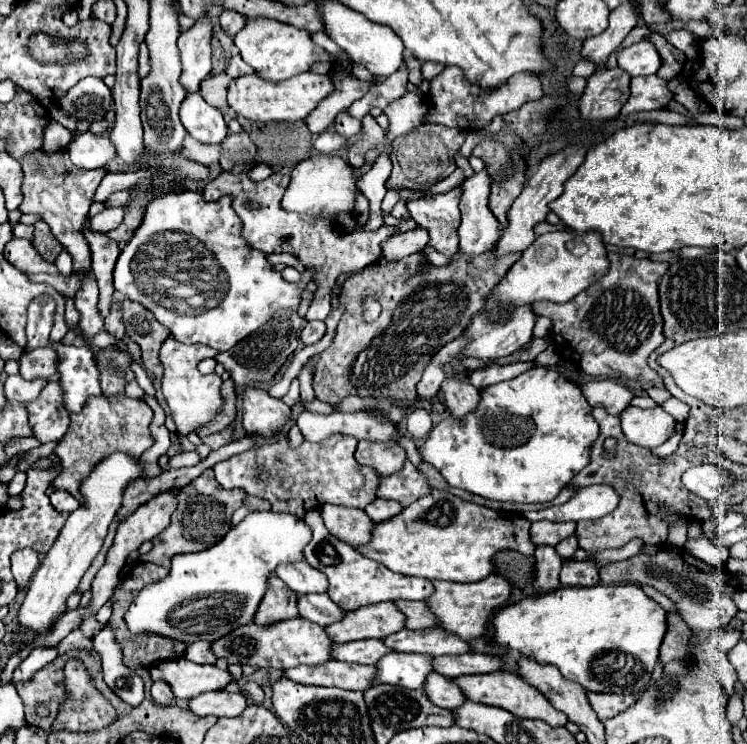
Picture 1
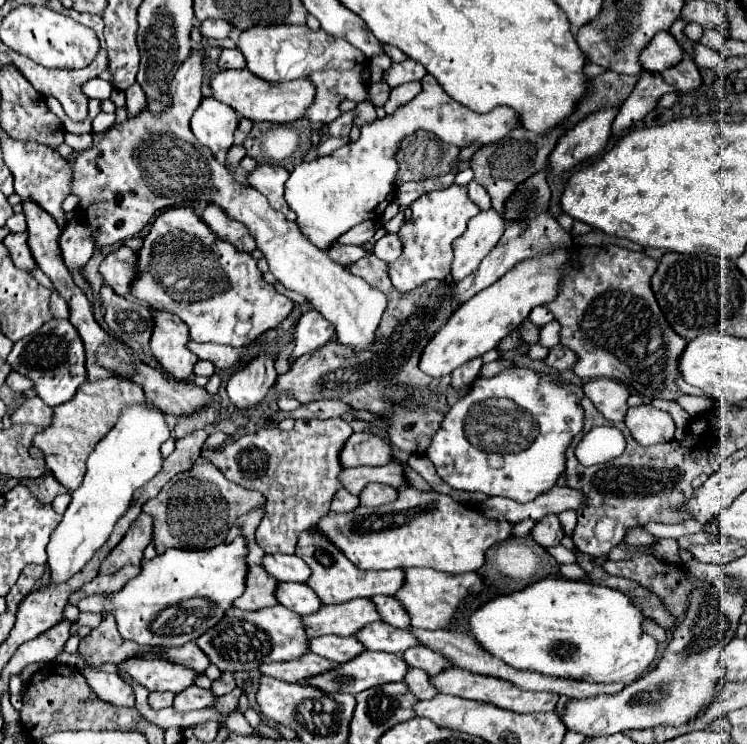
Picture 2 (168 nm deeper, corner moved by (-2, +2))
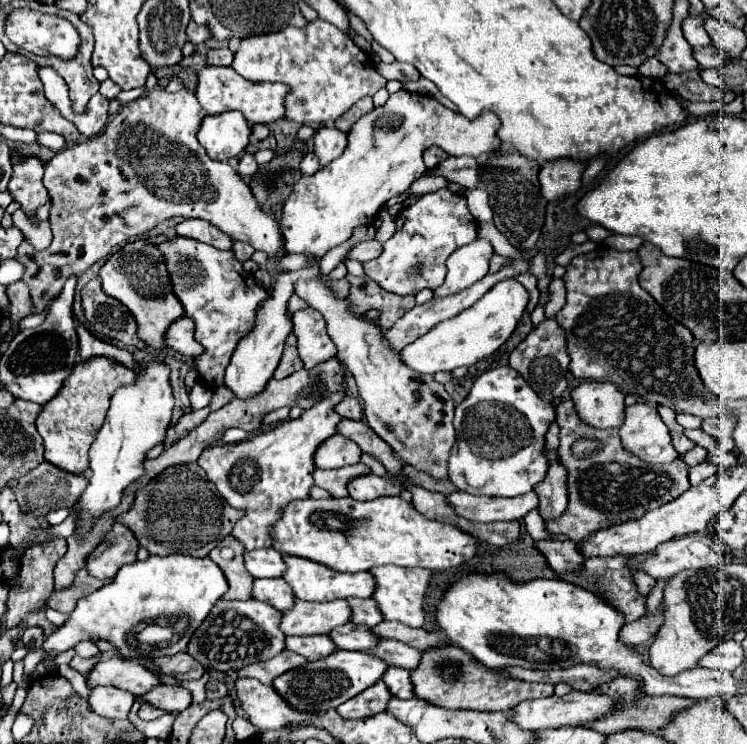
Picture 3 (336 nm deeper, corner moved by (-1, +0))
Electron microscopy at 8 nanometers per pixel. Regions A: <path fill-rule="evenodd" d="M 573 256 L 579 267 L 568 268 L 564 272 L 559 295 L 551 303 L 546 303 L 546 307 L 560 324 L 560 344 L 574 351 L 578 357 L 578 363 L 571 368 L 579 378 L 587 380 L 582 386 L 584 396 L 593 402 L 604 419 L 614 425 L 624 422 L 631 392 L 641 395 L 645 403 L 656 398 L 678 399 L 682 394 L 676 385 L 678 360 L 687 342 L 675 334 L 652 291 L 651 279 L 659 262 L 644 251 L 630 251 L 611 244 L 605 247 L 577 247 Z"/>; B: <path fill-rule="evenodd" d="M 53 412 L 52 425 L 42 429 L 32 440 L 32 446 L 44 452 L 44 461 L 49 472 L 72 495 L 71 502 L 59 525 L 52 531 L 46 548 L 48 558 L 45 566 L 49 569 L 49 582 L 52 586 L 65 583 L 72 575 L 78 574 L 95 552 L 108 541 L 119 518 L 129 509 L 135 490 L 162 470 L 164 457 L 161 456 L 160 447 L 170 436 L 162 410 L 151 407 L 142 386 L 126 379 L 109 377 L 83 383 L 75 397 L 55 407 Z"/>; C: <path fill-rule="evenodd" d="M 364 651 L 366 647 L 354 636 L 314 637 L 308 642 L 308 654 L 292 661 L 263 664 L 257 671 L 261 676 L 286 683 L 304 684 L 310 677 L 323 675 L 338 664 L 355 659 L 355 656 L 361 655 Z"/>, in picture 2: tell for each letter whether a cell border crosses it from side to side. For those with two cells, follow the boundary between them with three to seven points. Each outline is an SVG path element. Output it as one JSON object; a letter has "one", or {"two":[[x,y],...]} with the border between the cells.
{"A":{"two":[[587,380],[599,377],[613,378],[622,382],[631,391]]},"B":{"two":[[146,401],[129,403],[121,410],[116,423],[91,449],[81,481],[70,492]]},"C":{"two":[[308,652],[320,654],[324,658],[338,663]]}}

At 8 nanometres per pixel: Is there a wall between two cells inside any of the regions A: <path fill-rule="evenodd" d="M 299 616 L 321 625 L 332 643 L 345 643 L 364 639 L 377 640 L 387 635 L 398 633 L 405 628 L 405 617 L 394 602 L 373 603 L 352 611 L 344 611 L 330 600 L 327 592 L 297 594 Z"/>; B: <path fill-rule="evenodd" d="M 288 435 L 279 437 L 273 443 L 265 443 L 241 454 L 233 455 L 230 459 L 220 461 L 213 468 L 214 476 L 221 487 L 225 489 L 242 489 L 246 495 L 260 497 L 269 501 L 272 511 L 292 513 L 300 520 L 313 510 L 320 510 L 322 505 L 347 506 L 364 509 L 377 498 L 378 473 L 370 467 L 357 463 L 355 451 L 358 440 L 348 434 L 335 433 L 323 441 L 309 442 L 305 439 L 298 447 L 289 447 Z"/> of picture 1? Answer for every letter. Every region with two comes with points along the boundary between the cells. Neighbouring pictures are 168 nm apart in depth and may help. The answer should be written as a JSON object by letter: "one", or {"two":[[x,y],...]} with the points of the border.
{"A":{"two":[[344,611],[339,620],[331,622],[324,628]]},"B":"one"}

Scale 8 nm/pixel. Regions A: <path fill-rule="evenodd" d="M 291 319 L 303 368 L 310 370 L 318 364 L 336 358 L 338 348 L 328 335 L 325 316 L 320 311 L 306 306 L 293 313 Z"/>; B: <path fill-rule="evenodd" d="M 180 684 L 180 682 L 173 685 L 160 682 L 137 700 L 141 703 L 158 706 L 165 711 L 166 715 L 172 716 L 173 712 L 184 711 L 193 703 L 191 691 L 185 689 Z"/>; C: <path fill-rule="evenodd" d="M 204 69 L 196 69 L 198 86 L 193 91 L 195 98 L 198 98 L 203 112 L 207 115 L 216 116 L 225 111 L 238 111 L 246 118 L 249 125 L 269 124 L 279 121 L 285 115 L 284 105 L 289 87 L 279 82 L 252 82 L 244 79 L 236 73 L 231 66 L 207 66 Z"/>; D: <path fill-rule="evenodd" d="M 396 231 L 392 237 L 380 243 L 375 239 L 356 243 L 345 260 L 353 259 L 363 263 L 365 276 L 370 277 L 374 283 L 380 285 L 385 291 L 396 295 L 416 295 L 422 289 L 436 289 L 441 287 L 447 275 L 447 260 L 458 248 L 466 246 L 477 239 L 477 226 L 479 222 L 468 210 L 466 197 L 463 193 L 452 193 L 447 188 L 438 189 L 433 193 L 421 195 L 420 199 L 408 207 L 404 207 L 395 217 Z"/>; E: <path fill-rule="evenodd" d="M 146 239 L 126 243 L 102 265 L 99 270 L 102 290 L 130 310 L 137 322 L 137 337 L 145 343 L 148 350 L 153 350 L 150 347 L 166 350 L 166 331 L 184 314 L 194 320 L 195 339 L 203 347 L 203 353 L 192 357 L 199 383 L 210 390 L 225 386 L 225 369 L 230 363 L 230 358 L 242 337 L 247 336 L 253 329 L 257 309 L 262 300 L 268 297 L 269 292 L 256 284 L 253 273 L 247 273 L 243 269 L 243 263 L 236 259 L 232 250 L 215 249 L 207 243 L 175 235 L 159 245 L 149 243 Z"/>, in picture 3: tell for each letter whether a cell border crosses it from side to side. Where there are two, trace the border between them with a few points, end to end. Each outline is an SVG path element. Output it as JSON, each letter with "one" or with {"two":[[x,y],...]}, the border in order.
{"A":"one","B":"one","C":"one","D":{"two":[[381,243],[382,250],[379,254],[363,264]]},"E":{"two":[[158,245],[169,273],[173,292],[182,305],[184,313]]}}

